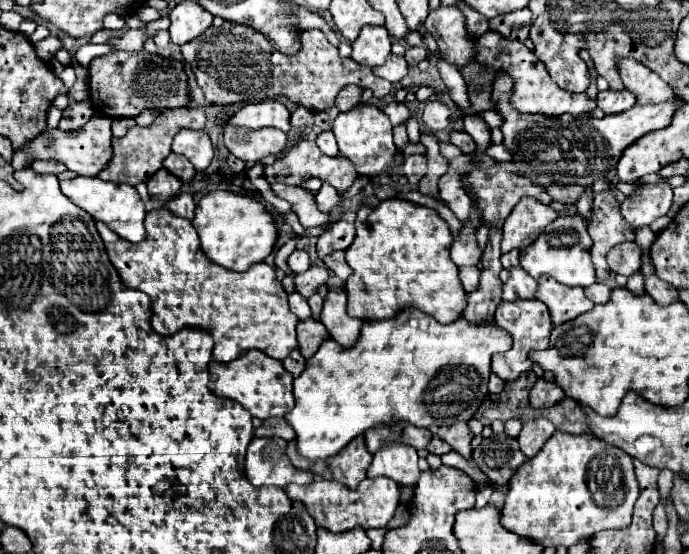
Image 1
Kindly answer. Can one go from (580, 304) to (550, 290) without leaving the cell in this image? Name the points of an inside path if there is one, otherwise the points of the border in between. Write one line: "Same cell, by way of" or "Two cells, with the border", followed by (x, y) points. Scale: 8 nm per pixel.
Same cell, by way of (561, 307)

